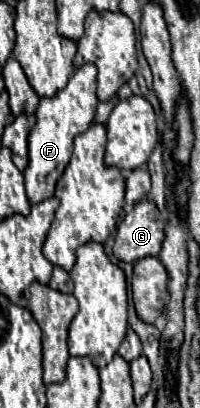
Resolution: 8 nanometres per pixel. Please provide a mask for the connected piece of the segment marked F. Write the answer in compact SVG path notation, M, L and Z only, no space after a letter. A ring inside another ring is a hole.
M82 65L68 79L68 85L54 97L42 97L36 111L36 125L28 137L28 167L24 171L26 195L32 205L42 203L54 195L56 181L62 177L72 157L74 137L84 133L96 115L96 67Z

